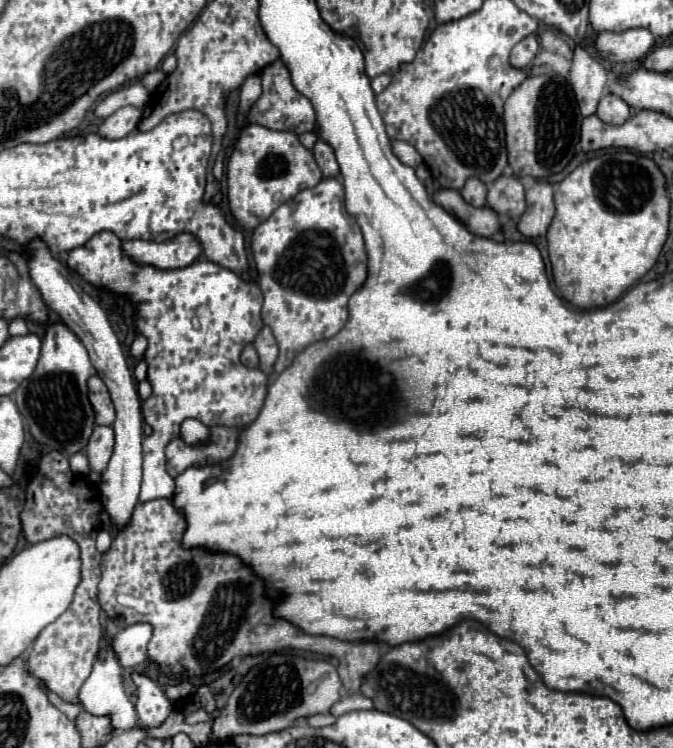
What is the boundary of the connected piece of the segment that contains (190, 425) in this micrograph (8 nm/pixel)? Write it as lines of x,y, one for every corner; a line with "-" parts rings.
189,418
181,424
181,438
187,444
203,444
209,438
209,428
195,418

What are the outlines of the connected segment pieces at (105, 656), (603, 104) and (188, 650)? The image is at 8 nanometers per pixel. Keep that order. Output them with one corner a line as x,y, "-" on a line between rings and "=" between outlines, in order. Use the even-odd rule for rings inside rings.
107,638
101,640
101,648
99,648
99,656
93,664
91,676
85,680
81,692
79,692
79,700
83,704
83,708
95,716
103,716
109,714
111,716
111,726
115,730
127,730
127,728
137,728
137,714
135,714
135,706
131,704
131,700
125,694
125,678
123,678
123,666
117,660
117,654
113,654
113,648
109,644
=
607,92
607,94
603,94
603,98
601,98
595,114
605,124
623,124
631,116
631,108
621,98
617,98
615,94
=
149,500
149,502
137,502
135,510
133,510
133,516
131,520
113,536
113,542
111,542
111,548
103,554
103,560
101,560
101,582
99,582
99,604
101,608
107,612
107,616
119,626
119,628
125,628
125,626
131,626
135,622
151,622
153,624
153,638
149,642
149,658
159,662
163,672
171,674
171,676
185,676
185,678
193,678
193,676
205,676
209,672
215,672
223,666
227,666
235,656
253,656
253,654
261,654
261,652
277,652
277,650
285,650
285,648
291,648
291,650
309,650
309,652
319,652
323,656
335,656
339,660
339,676
341,676
341,682
345,686
345,690
349,694
355,694
359,692
359,686
365,678
365,674
369,670
375,668
375,664
379,662
379,644
377,642
343,642
343,640
337,640
337,638
329,638
329,636
309,636
305,634
303,630
299,630
295,624
283,620
283,618
275,618
273,612
275,612
275,600
271,600
267,596
267,586
265,586
265,580
259,578
251,566
245,566
241,562
241,558
233,556
233,554
225,554
225,552
211,552
207,548
183,548
181,544
181,538
183,538
183,532
187,528
187,520
185,520
185,514
173,506
171,500
-
151,606
149,612
141,612
143,608

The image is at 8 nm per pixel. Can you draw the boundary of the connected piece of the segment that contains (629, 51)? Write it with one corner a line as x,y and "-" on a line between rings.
633,28
623,32
601,32
595,40
599,54
613,62
633,62
651,52
655,36
645,28

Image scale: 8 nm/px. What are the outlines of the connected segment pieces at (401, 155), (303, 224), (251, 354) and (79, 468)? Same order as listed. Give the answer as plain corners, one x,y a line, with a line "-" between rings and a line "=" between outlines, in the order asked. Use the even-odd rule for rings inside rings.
393,142
393,152
395,152
397,158
399,158
403,164
407,164
407,166
417,168
417,166
423,162
423,158
417,154
417,150
415,150
411,144
407,144
407,142
=
325,178
315,188
299,192
289,202
281,204
271,218
253,230
251,252
263,292
263,324
273,330
279,346
275,372
283,372
293,358
311,342
335,336
347,322
347,300
357,292
367,278
367,254
361,246
361,236
351,232
351,218
343,204
343,184
339,178
=
247,344
247,346
245,346
245,350
243,350
243,354
241,354
241,362
243,362
247,368
257,368
259,358
257,358
257,352
255,352
253,344
=
77,452
77,454
73,454
73,456
69,458
69,462
71,462
73,474
77,474
77,476
87,476
87,474
89,474
89,460
87,460
85,454

